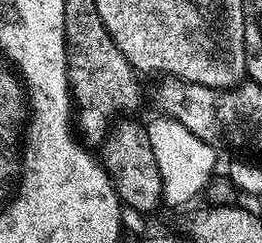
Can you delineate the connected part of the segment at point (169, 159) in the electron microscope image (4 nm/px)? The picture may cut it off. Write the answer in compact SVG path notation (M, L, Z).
M160 117L147 123L151 150L155 153L155 165L159 165L159 177L163 181L161 194L164 206L181 207L200 196L215 174L218 152L207 141L199 141L187 125L168 117Z

